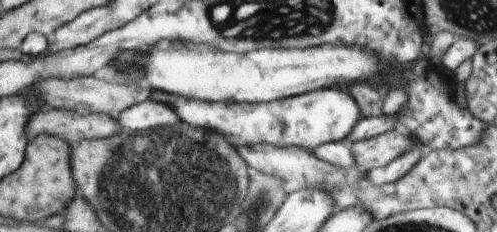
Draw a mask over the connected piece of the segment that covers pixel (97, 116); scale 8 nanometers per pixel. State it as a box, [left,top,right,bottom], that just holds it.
[26,110,123,147]

